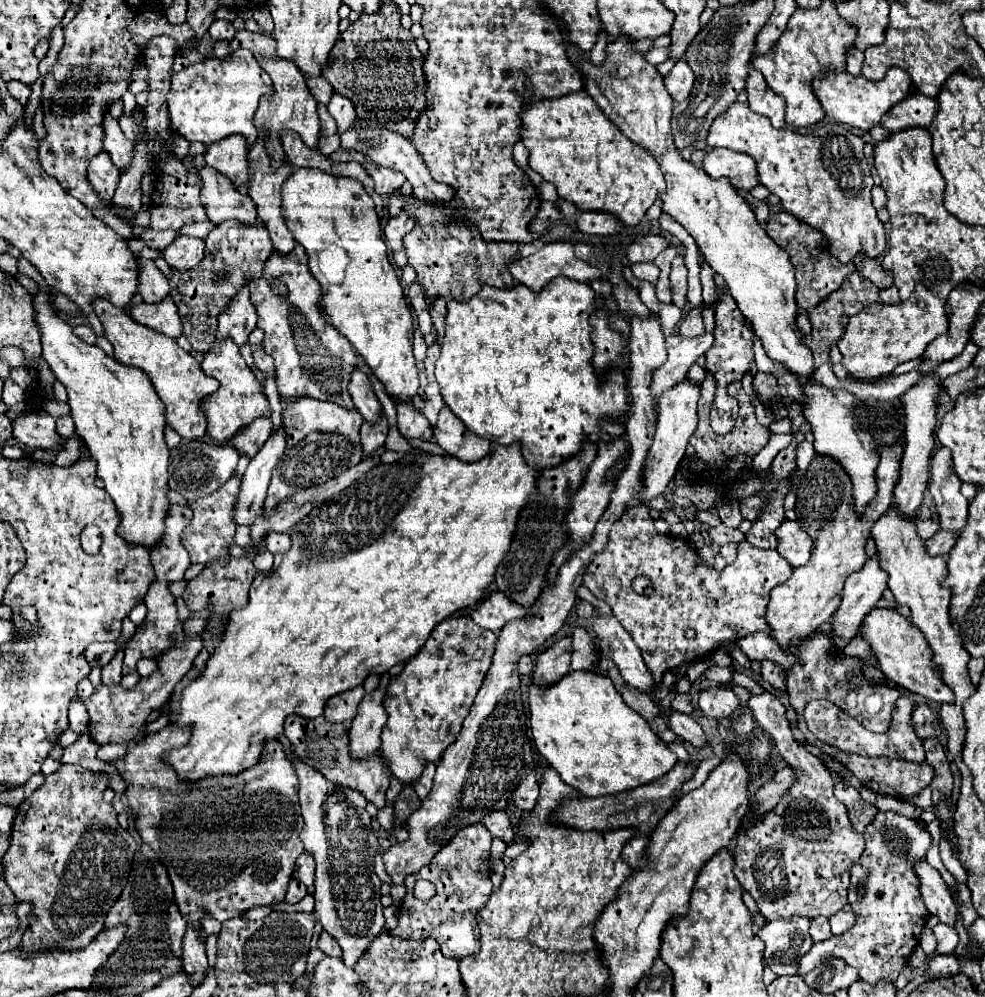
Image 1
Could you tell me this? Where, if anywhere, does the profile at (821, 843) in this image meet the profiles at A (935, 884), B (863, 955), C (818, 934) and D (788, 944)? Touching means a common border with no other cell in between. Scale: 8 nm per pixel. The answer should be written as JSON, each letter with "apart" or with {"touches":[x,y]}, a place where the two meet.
{"A":"apart","B":{"touches":[854,865]},"C":{"touches":[820,916]},"D":{"touches":[789,918]}}

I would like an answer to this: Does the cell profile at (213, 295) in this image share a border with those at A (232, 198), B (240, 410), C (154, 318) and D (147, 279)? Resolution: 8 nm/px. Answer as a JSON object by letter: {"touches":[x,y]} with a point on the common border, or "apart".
{"A":{"touches":[238,220]},"B":{"touches":[210,346]},"C":{"touches":[177,311]},"D":{"touches":[170,286]}}

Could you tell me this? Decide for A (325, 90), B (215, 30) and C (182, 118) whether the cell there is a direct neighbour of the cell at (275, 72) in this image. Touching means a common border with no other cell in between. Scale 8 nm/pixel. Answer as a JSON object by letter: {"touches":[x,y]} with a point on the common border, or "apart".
{"A":{"touches":[310,91]},"B":{"touches":[227,40]},"C":{"touches":[261,69]}}

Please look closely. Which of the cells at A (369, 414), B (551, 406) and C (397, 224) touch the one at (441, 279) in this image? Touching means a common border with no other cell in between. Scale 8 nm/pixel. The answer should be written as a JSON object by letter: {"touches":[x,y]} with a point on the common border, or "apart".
{"A":"apart","B":{"touches":[477,293]},"C":{"touches":[405,234]}}

